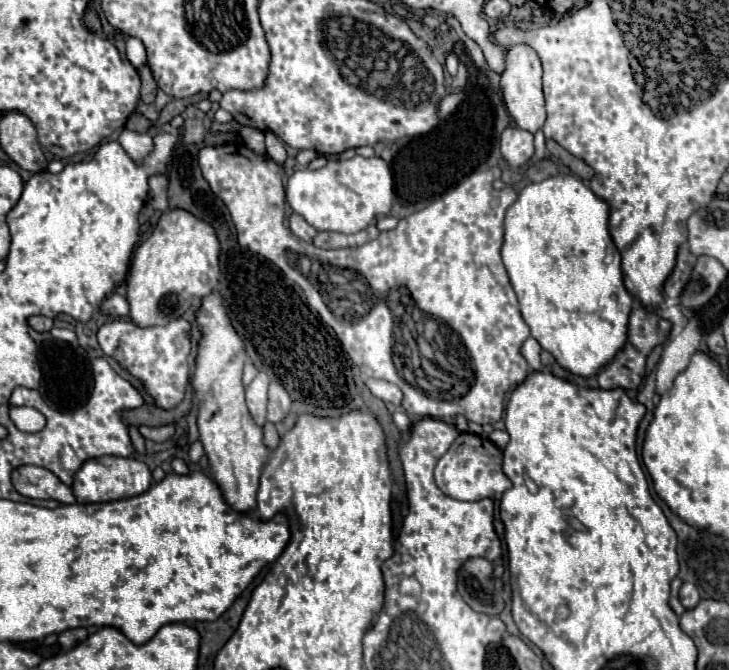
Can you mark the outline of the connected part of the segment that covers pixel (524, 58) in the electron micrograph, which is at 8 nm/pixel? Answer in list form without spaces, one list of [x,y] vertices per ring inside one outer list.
[[[515,44],[505,52],[505,70],[501,74],[501,88],[503,98],[507,104],[507,112],[517,122],[519,128],[537,132],[545,122],[545,104],[543,104],[543,92],[541,92],[541,60],[537,52],[527,44]]]

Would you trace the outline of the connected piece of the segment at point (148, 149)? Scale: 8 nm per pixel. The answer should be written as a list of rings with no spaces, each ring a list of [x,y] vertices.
[[[125,128],[117,142],[137,164],[143,164],[143,160],[153,152],[153,138],[149,134],[135,134]]]

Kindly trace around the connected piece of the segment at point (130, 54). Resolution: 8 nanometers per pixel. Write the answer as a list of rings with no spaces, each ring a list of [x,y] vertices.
[[[129,38],[129,40],[127,40],[125,56],[127,56],[127,60],[129,60],[135,68],[137,68],[137,66],[141,66],[141,64],[145,62],[145,58],[147,58],[143,44],[141,44],[139,40],[135,40],[135,38]]]

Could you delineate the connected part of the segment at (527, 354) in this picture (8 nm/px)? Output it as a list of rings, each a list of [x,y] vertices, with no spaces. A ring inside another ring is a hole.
[[[529,338],[523,342],[521,346],[521,354],[523,358],[527,360],[527,364],[533,368],[533,370],[539,370],[541,368],[541,362],[539,362],[539,352],[541,352],[541,346],[535,338]]]

